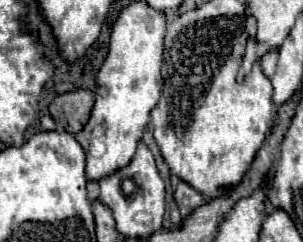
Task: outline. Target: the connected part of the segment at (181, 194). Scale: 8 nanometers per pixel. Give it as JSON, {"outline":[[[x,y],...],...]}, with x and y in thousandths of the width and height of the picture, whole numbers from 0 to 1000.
{"outline":[[[620,752],[587,760],[587,777],[574,785],[574,818],[581,818],[587,851],[594,851],[601,893],[620,893],[640,860],[653,860],[660,843],[680,835],[680,818],[660,793],[647,793]]]}

